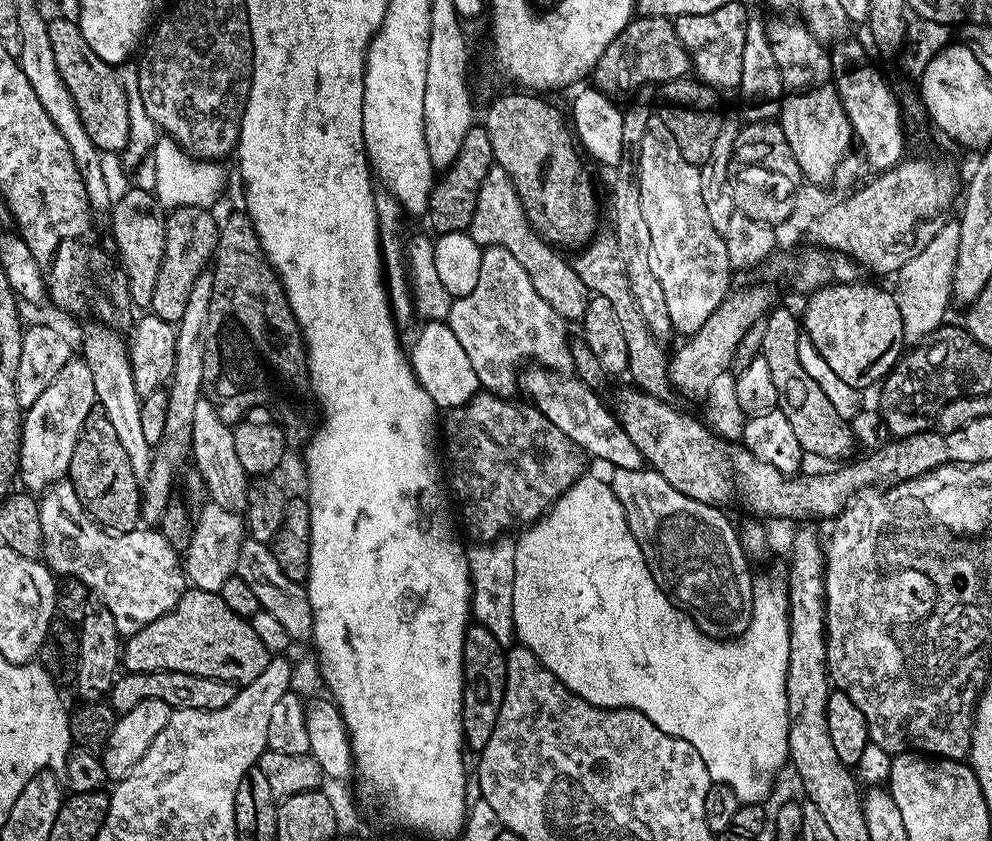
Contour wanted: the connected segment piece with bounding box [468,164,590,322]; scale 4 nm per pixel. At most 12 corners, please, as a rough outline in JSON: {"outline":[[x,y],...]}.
{"outline":[[497,164],[479,187],[468,233],[510,250],[565,321],[588,287],[526,218]]}

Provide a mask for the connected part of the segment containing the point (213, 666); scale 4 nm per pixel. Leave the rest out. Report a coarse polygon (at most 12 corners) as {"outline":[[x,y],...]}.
{"outline":[[189,587],[122,644],[124,672],[243,686],[270,653],[219,592]]}

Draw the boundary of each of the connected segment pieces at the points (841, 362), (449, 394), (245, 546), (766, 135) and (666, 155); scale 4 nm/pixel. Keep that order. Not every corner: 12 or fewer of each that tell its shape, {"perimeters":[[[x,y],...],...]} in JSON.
{"perimeters":[[[832,283],[803,331],[842,382],[879,385],[906,348],[895,295]],[[443,320],[416,336],[412,369],[437,409],[481,391],[466,350]],[[244,539],[235,575],[292,642],[311,641],[307,587]],[[745,123],[734,142],[736,208],[775,226],[800,167],[780,123]],[[660,115],[634,167],[650,262],[690,338],[730,295],[701,169]]]}

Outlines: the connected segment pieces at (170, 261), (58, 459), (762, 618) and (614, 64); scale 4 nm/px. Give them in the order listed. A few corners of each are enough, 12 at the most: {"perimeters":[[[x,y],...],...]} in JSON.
{"perimeters":[[[204,206],[164,222],[164,261],[150,305],[178,322],[213,259],[220,229]],[[68,360],[22,416],[18,480],[67,477],[95,407],[94,378]],[[607,479],[469,547],[471,615],[764,804],[788,755],[788,589],[714,640]],[[641,16],[590,73],[609,94],[687,77],[667,16]]]}

